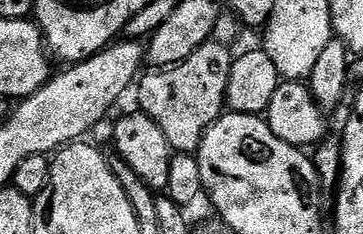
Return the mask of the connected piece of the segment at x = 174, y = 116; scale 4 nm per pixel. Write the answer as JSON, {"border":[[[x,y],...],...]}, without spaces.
{"border":[[[210,39],[178,65],[172,65],[169,68],[154,68],[149,71],[151,73],[146,72],[136,82],[135,93],[137,89],[137,101],[141,104],[138,105],[140,112],[155,119],[155,124],[163,130],[163,135],[167,135],[167,143],[177,153],[196,154],[207,127],[214,125],[221,118],[221,114],[226,112],[227,79],[231,79],[231,67],[234,59],[234,54],[229,53],[229,49],[228,44]]]}

